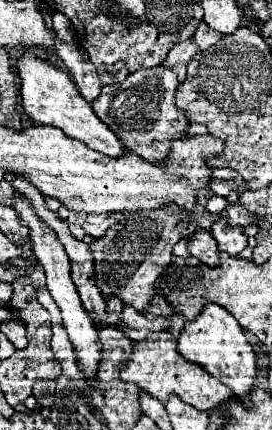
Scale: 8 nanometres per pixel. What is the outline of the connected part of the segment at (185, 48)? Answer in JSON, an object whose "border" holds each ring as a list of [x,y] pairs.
{"border":[[[191,40],[179,42],[171,48],[171,52],[167,54],[163,66],[169,66],[171,70],[177,70],[177,78],[179,78],[179,82],[183,82],[185,80],[185,66],[187,66],[187,62],[191,60],[191,56],[195,52],[199,52],[195,42],[191,42]]]}

